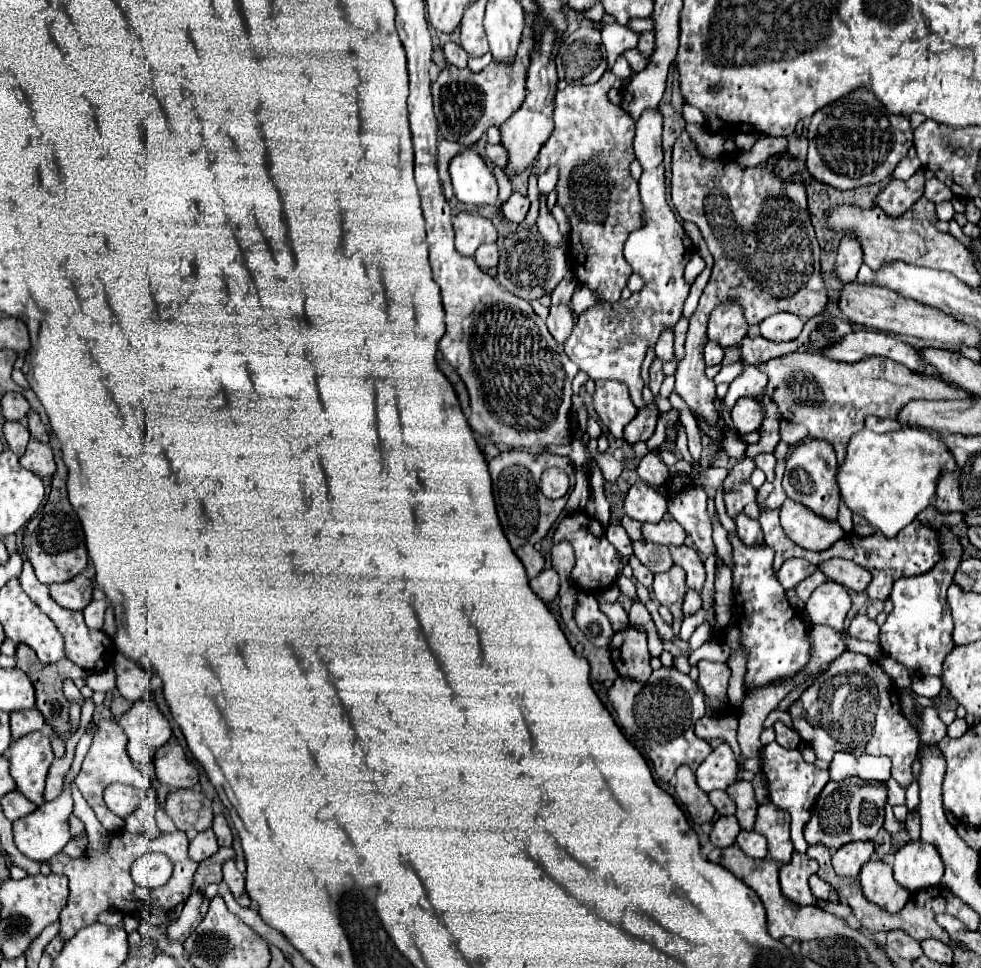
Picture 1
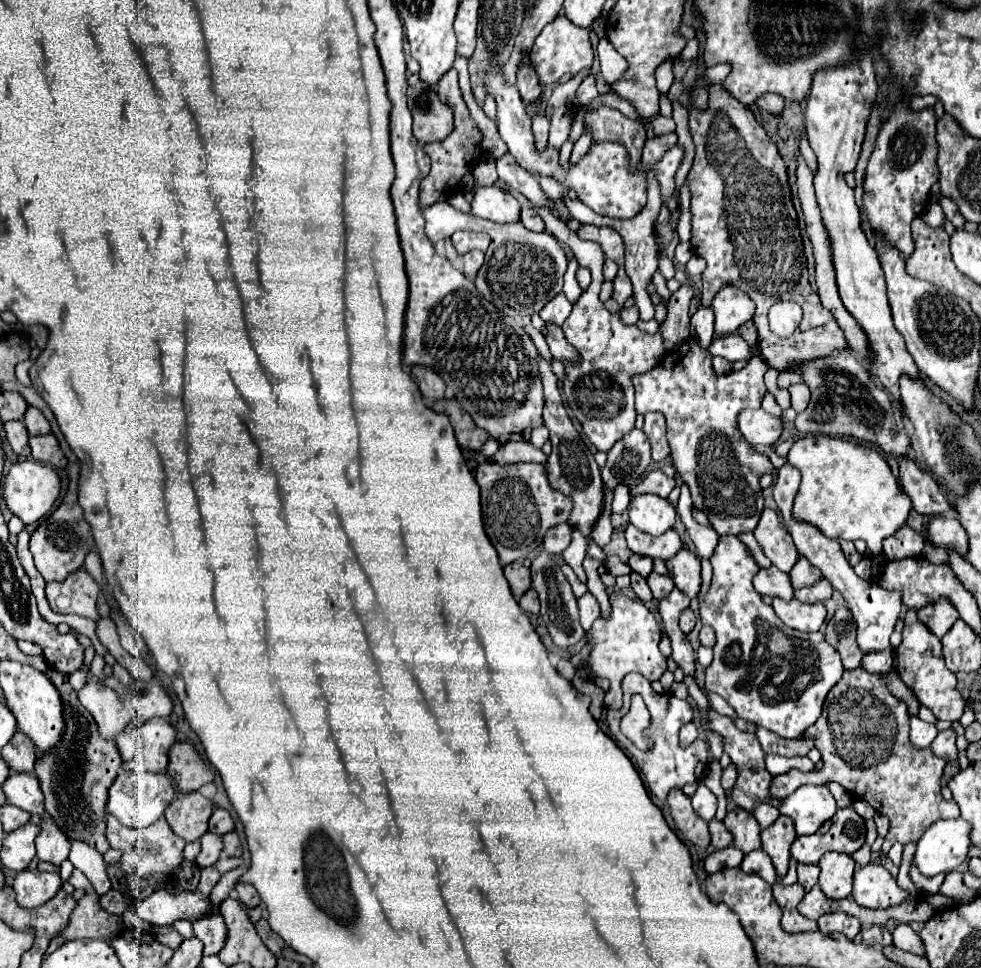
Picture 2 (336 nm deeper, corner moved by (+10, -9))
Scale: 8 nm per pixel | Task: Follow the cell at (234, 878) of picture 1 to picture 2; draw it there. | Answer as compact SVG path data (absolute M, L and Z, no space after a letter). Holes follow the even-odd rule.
M238 883L236 885L236 893L238 893L238 899L248 907L248 909L254 909L260 905L260 895L256 893L256 889L248 883Z

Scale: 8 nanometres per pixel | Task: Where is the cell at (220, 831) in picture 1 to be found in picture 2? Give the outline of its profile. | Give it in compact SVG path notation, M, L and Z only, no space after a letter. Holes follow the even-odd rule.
M214 809L210 817L210 831L216 835L226 835L234 831L234 821L226 809Z

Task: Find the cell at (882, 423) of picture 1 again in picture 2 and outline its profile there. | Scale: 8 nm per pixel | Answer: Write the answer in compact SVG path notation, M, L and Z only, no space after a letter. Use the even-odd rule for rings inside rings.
M912 459L900 461L898 471L900 471L904 491L912 499L912 505L918 513L922 513L922 515L942 515L944 511L952 509L944 491L940 491L936 479L930 473L920 471Z

